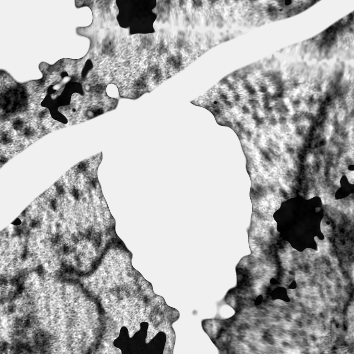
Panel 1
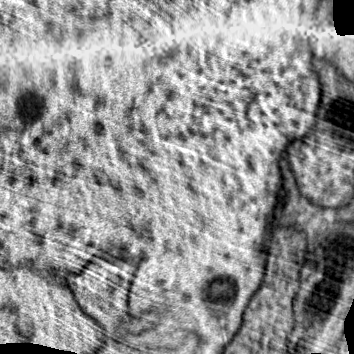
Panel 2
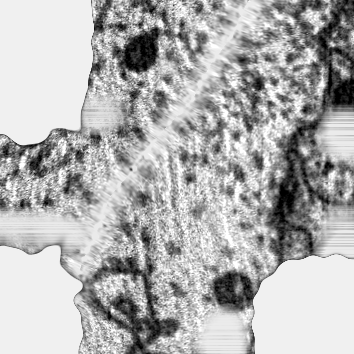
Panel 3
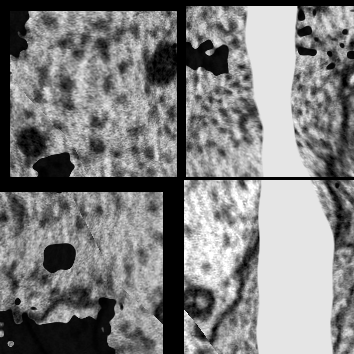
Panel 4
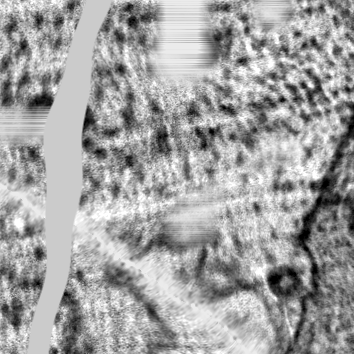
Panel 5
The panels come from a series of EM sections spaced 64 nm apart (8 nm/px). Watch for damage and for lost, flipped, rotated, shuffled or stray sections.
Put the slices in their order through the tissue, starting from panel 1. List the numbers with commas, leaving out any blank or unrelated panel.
1, 5, 4, 2, 3

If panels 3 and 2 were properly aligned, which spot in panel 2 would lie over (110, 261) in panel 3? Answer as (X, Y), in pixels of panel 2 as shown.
(101, 252)

